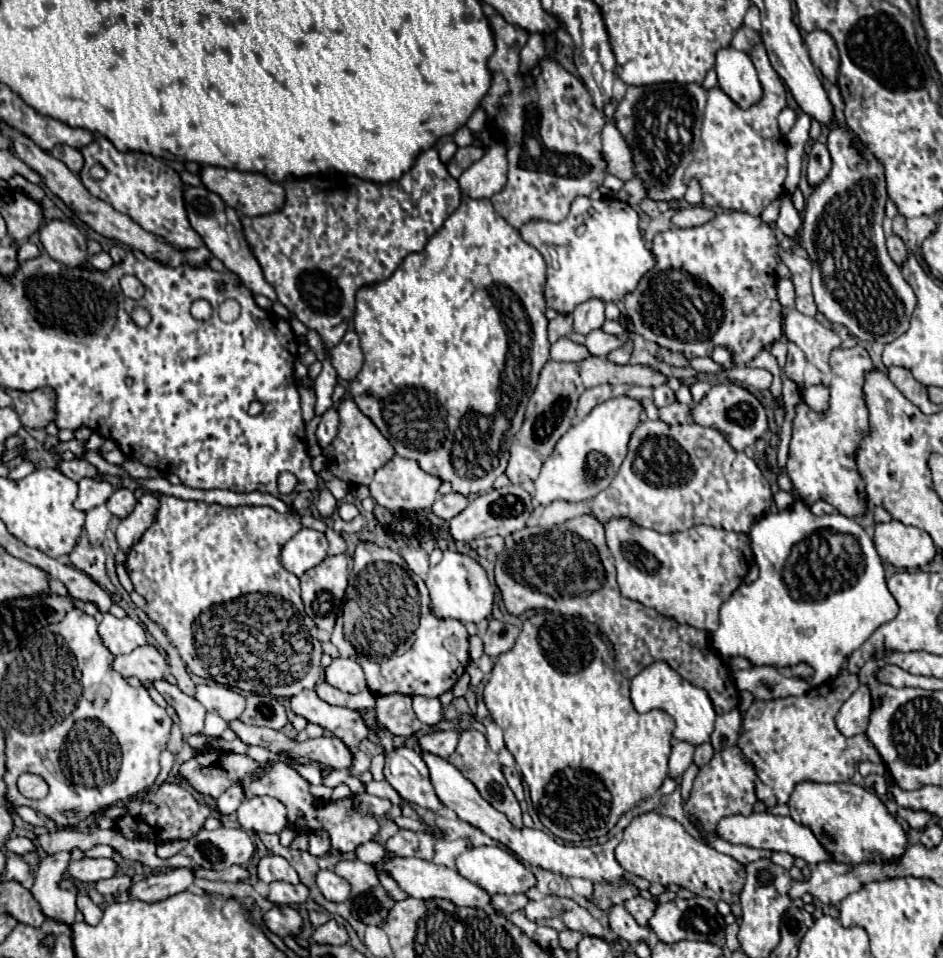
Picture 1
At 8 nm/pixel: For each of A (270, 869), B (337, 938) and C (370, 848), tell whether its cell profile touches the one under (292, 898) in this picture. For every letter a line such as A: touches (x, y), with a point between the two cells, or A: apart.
A: touches (284, 881)
B: apart
C: apart

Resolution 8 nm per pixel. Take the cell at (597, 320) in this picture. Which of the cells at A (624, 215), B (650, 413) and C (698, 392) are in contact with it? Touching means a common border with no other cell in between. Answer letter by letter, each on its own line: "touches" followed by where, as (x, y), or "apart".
A: touches (587, 300)
B: apart
C: apart

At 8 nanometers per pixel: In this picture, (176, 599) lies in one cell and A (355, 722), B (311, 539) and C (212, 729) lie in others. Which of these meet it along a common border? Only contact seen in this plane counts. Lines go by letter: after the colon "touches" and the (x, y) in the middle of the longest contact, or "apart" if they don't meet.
A: touches (301, 690)
B: touches (280, 552)
C: apart

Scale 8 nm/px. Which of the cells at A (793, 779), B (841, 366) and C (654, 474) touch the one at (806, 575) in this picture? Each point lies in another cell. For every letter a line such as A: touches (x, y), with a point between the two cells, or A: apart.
A: touches (829, 679)
B: touches (845, 514)
C: touches (757, 519)

